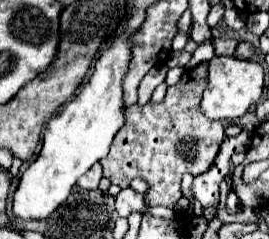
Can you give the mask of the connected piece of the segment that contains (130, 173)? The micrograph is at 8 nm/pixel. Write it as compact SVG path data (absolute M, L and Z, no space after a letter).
M198 65L194 69L188 69L182 75L182 81L168 87L168 93L164 97L162 103L146 103L146 105L132 105L125 108L124 127L116 133L110 153L100 161L104 167L104 177L108 177L114 185L118 187L128 187L132 179L140 177L144 181L148 181L150 191L146 193L146 203L150 207L156 205L164 205L164 207L174 207L180 199L180 179L184 173L192 173L192 175L200 175L204 171L208 171L208 167L212 165L220 143L224 139L224 129L226 123L224 121L210 121L200 113L200 95L206 87L206 73L208 73L208 65Z

